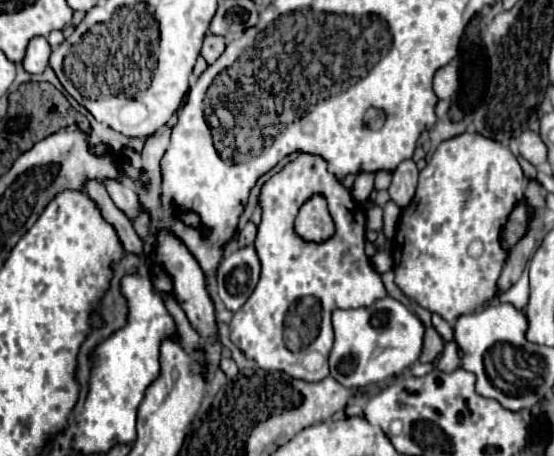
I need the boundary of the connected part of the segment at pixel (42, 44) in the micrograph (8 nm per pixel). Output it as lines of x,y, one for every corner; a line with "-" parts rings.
34,37
34,39
30,39
30,43
26,47
22,65
28,73
42,73
48,65
48,57
50,57
48,41
44,37

